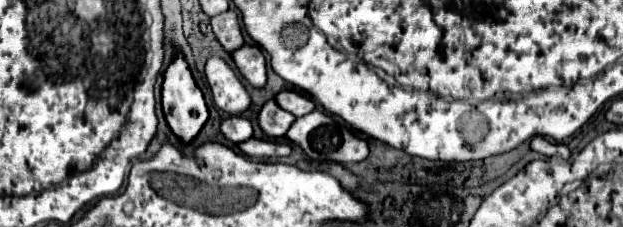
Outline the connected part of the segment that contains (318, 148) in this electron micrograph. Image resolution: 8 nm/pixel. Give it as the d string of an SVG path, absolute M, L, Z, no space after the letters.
M313 111L309 115L299 117L287 131L287 139L297 143L313 161L335 161L335 163L349 165L349 163L363 161L369 155L369 147L365 139L357 137L353 129L339 117L323 111Z

